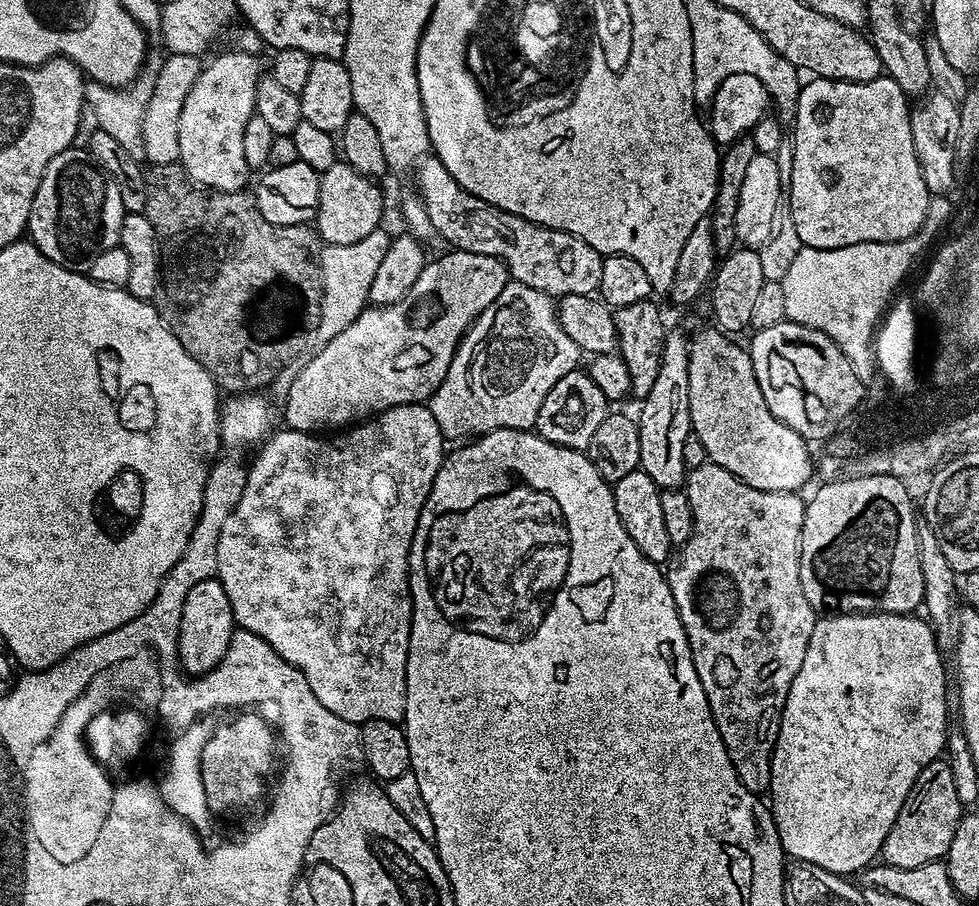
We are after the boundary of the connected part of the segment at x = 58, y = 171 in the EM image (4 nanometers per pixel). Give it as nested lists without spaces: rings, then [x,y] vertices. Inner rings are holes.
[[[73,146],[50,158],[30,206],[26,232],[32,245],[50,262],[71,272],[87,273],[98,254],[119,245],[125,215],[114,178],[97,164],[87,147]]]

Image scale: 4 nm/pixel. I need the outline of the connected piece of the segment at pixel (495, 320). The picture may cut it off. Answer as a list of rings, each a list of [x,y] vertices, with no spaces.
[[[510,282],[497,300],[472,321],[461,338],[445,380],[437,386],[430,399],[434,422],[438,422],[440,431],[448,438],[472,438],[477,434],[493,432],[495,428],[531,429],[554,382],[577,371],[579,364],[576,363],[580,359],[580,347],[560,325],[557,301],[530,286]]]

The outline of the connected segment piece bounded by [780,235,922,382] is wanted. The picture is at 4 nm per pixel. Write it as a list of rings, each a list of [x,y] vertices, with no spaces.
[[[914,235],[908,240],[898,242],[862,242],[854,246],[841,248],[805,248],[803,247],[790,265],[786,276],[780,280],[782,302],[786,302],[786,317],[802,326],[822,330],[836,343],[838,350],[846,354],[854,374],[862,382],[868,382],[878,369],[876,355],[873,352],[873,341],[877,327],[881,323],[886,309],[894,294],[892,291],[904,280],[904,275],[912,268],[916,255],[920,252],[921,237]]]

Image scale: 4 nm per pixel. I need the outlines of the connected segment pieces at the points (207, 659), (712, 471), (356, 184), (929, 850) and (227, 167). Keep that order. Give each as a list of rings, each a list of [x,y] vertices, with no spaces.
[[[219,579],[207,580],[193,589],[185,602],[184,618],[180,628],[180,661],[183,671],[199,678],[220,667],[233,647],[236,627],[230,598],[226,598],[226,590],[220,585]]]
[[[711,462],[691,469],[687,473],[686,493],[693,511],[693,530],[688,540],[679,545],[678,551],[671,557],[670,567],[666,572],[668,585],[674,594],[674,602],[678,606],[682,626],[686,630],[686,638],[692,651],[694,670],[698,670],[702,690],[706,690],[708,705],[712,711],[714,722],[718,726],[718,734],[722,734],[722,742],[730,754],[730,762],[734,766],[742,786],[746,786],[746,790],[764,794],[768,792],[770,786],[772,751],[778,738],[786,694],[794,682],[794,674],[798,674],[798,666],[802,666],[802,658],[806,658],[806,646],[810,646],[810,634],[814,634],[814,626],[818,619],[817,609],[812,608],[810,602],[806,602],[806,594],[802,590],[802,578],[800,577],[800,543],[802,542],[802,522],[804,521],[806,500],[803,495],[794,492],[754,490],[754,486],[750,486],[745,480],[739,480],[734,474],[730,474],[730,470]]]
[[[338,162],[320,173],[320,194],[314,227],[324,244],[350,246],[350,242],[362,242],[368,234],[374,234],[384,216],[384,196],[375,179],[358,174],[349,164]]]
[[[944,758],[930,762],[922,774],[918,774],[898,818],[894,818],[894,826],[890,826],[890,834],[886,834],[880,855],[883,863],[899,869],[914,869],[926,862],[943,859],[950,850],[961,815],[962,805],[958,786],[954,786],[951,763]]]
[[[237,50],[201,67],[193,89],[186,96],[178,121],[179,165],[202,188],[214,192],[243,192],[249,186],[250,169],[242,138],[256,110],[256,91],[262,79],[259,55]]]

